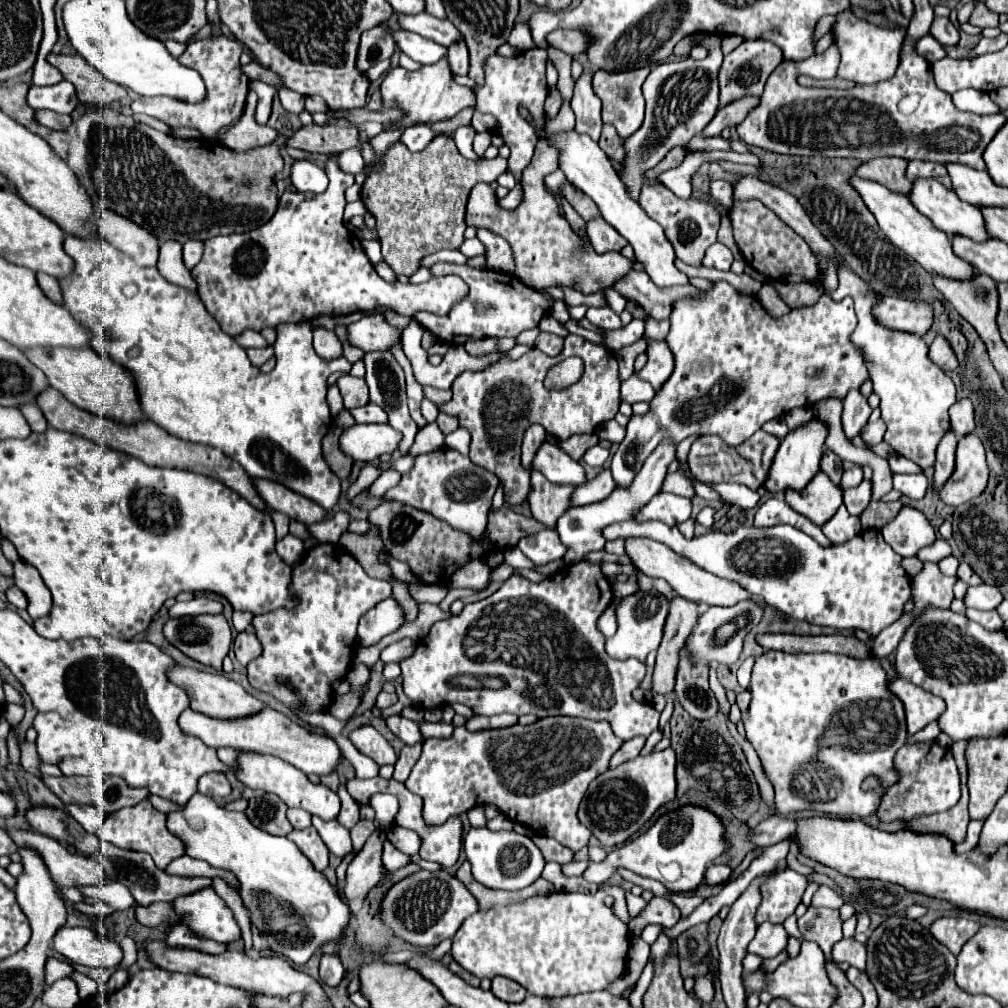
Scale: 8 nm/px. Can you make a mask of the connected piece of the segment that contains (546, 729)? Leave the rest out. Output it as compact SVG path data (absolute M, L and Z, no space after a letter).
M548 716L548 718L536 720L536 722L530 724L530 726L514 724L514 726L508 726L508 728L486 730L486 732L468 732L464 726L458 726L458 728L454 728L454 734L452 734L448 740L444 740L444 738L428 738L428 740L424 740L424 744L422 744L422 756L418 758L416 766L412 768L412 772L410 772L410 776L408 776L408 780L406 780L406 788L408 788L410 792L422 796L422 800L424 800L424 820L426 820L428 824L442 824L442 822L446 822L450 816L458 816L458 814L462 814L462 812L474 808L474 806L496 804L496 806L500 808L500 812L506 814L512 822L524 822L524 824L530 826L536 834L550 836L550 838L558 840L560 844L568 846L570 850L578 852L580 848L588 846L588 840L590 840L590 830L584 828L584 826L580 824L580 820L576 818L578 804L580 804L580 800L582 800L582 796L584 796L588 784L590 784L598 774L602 774L602 772L608 768L608 760L612 758L612 754L614 754L620 746L622 746L622 740L620 740L618 736L614 736L614 732L612 732L612 728L610 728L610 724L608 724L606 720L586 720L586 718L568 718L568 716L564 716L564 718L560 718L560 716L552 718L552 716Z

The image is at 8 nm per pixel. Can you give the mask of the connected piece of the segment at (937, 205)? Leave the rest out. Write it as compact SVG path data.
M922 178L922 180L916 180L912 184L912 192L908 196L914 206L918 206L920 212L924 212L924 216L928 216L932 220L932 224L946 232L948 236L966 236L970 240L976 240L976 242L986 242L990 240L990 234L986 232L986 222L984 222L984 216L982 216L982 210L978 206L972 206L968 202L962 202L954 190L948 190L944 188L938 180L934 178Z

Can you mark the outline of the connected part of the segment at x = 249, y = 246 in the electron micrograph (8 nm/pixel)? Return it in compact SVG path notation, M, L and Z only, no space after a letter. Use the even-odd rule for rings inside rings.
M328 154L326 160L326 176L330 180L328 188L322 194L314 192L298 192L286 190L280 196L278 210L270 222L262 228L244 234L216 236L206 240L202 260L192 268L192 276L198 282L198 296L202 298L206 310L216 318L220 328L236 336L242 330L262 330L266 326L274 328L282 322L310 322L318 316L346 316L352 312L368 312L378 306L388 306L398 314L410 316L416 312L430 312L436 316L446 316L458 302L462 302L468 294L464 280L456 274L434 276L424 284L402 284L402 282L386 282L378 276L374 266L370 264L362 244L356 234L342 224L342 214L346 206L344 190L354 184L354 174L348 174L338 164L338 154Z

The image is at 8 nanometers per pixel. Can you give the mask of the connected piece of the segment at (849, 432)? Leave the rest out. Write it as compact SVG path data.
M858 390L850 392L842 402L844 402L842 428L844 428L846 438L860 436L860 434L862 434L862 428L864 428L866 422L868 422L868 416L870 416L872 408L868 406L866 398L864 398Z

